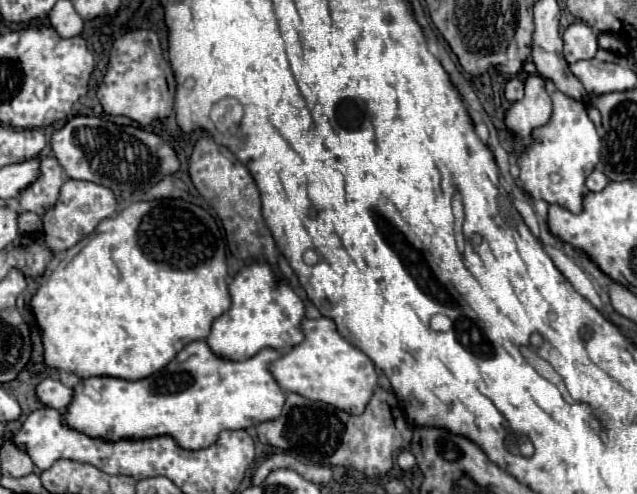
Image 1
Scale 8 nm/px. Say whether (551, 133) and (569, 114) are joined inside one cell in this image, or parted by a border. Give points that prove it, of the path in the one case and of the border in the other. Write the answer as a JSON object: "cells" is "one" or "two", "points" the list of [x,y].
{"cells":"one","points":[[558,116]]}

